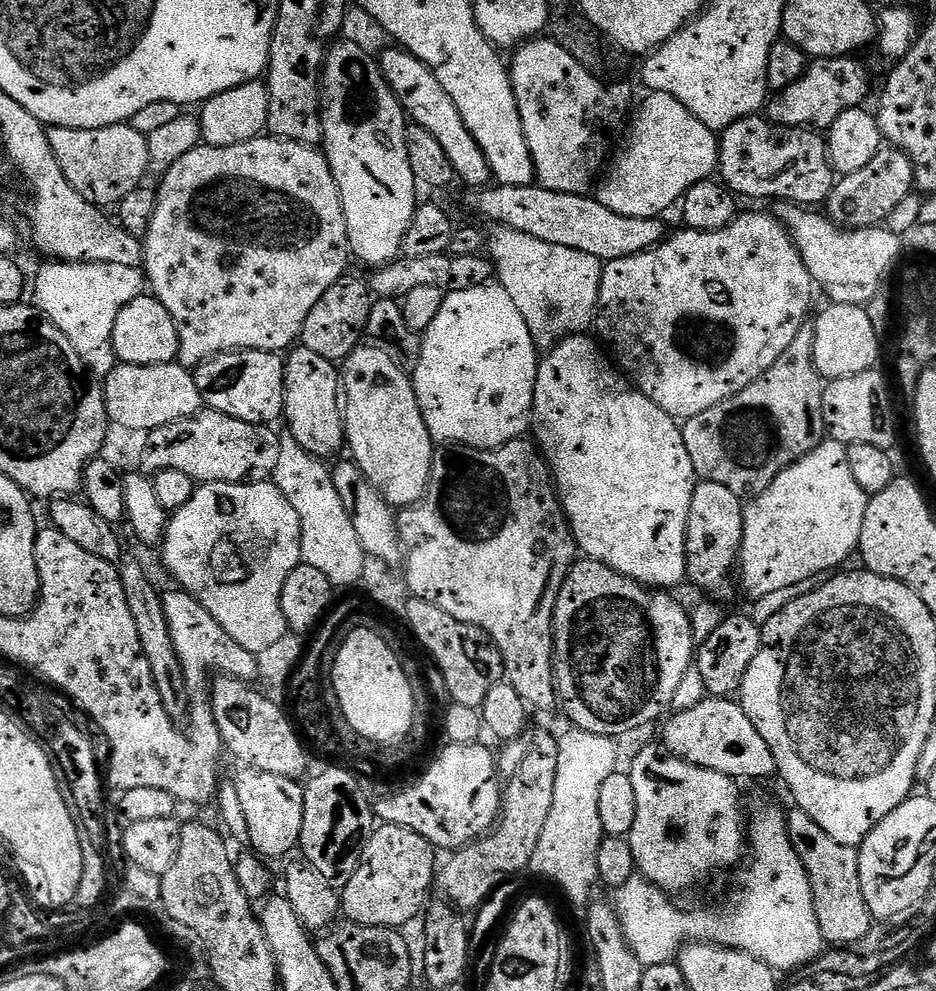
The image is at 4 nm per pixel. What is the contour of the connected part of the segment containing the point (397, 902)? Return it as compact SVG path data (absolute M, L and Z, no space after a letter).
M385 823L379 827L359 849L356 869L340 892L340 906L351 923L400 930L416 915L417 919L425 907L424 895L431 884L433 887L438 872L438 852L429 840L422 838L422 834L414 834L414 830Z

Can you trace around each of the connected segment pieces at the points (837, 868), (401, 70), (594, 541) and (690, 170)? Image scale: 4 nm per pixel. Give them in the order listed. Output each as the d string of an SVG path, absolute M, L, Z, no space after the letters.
M799 810L787 813L788 837L794 850L800 855L802 866L810 878L814 914L818 918L820 933L824 936L825 945L846 946L858 938L865 937L874 924L874 917L862 898L862 884L858 878L859 851L842 842L834 842L810 814Z
M399 46L391 47L386 49L384 53L379 53L378 63L394 98L398 98L398 102L404 107L404 115L410 118L411 123L422 126L422 130L430 130L430 134L434 134L434 138L438 138L438 146L442 146L444 159L447 160L449 169L454 173L454 176L456 172L457 178L462 183L469 184L469 189L483 189L493 179L493 174L488 165L486 154L478 146L478 142L474 142L474 134L470 134L462 114L458 114L458 106L454 106L454 98L450 98L450 94L446 94L446 90L442 90L442 82L438 82L436 75L413 52Z
M573 334L559 341L545 355L549 356L539 361L536 369L536 385L532 395L530 428L533 433L536 431L536 440L541 448L539 451L552 473L552 479L560 497L560 506L564 510L564 515L568 517L568 523L572 526L572 539L575 540L577 549L587 559L596 560L607 568L613 568L615 572L621 572L624 576L629 576L631 580L639 581L640 584L653 586L658 590L672 590L675 584L685 583L688 575L684 534L688 525L690 502L698 483L694 462L690 462L690 454L686 454L684 434L676 417L666 414L666 410L662 410L650 398L643 396L639 387L629 383L614 367L613 361L607 355L604 357L600 353L601 345L595 339L592 341L587 340L588 338L584 334Z
M652 90L647 95L648 97L637 106L636 113L635 108L631 113L623 129L624 141L621 142L620 149L618 144L594 185L595 200L602 202L606 210L614 210L614 214L622 214L626 218L663 217L662 214L667 208L672 208L675 204L677 207L683 201L690 186L709 179L717 171L720 163L720 146L715 131L707 128L670 93Z

